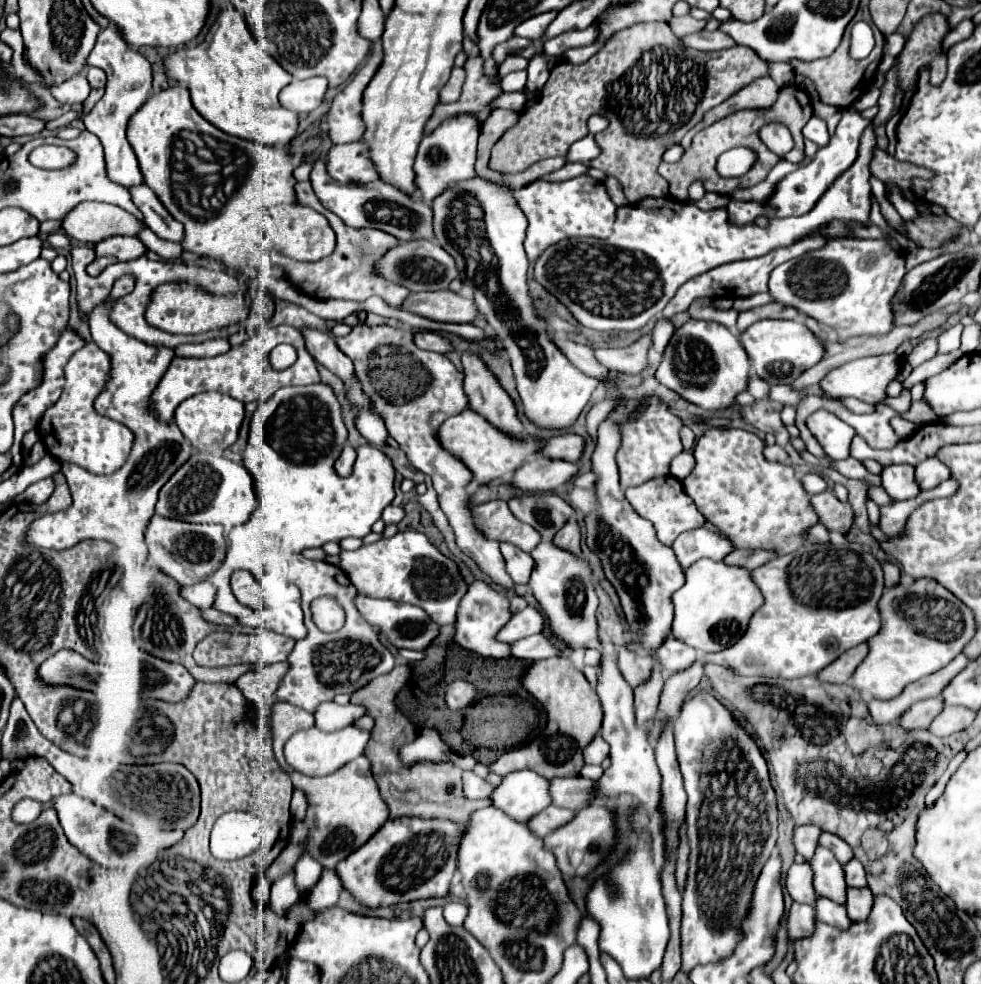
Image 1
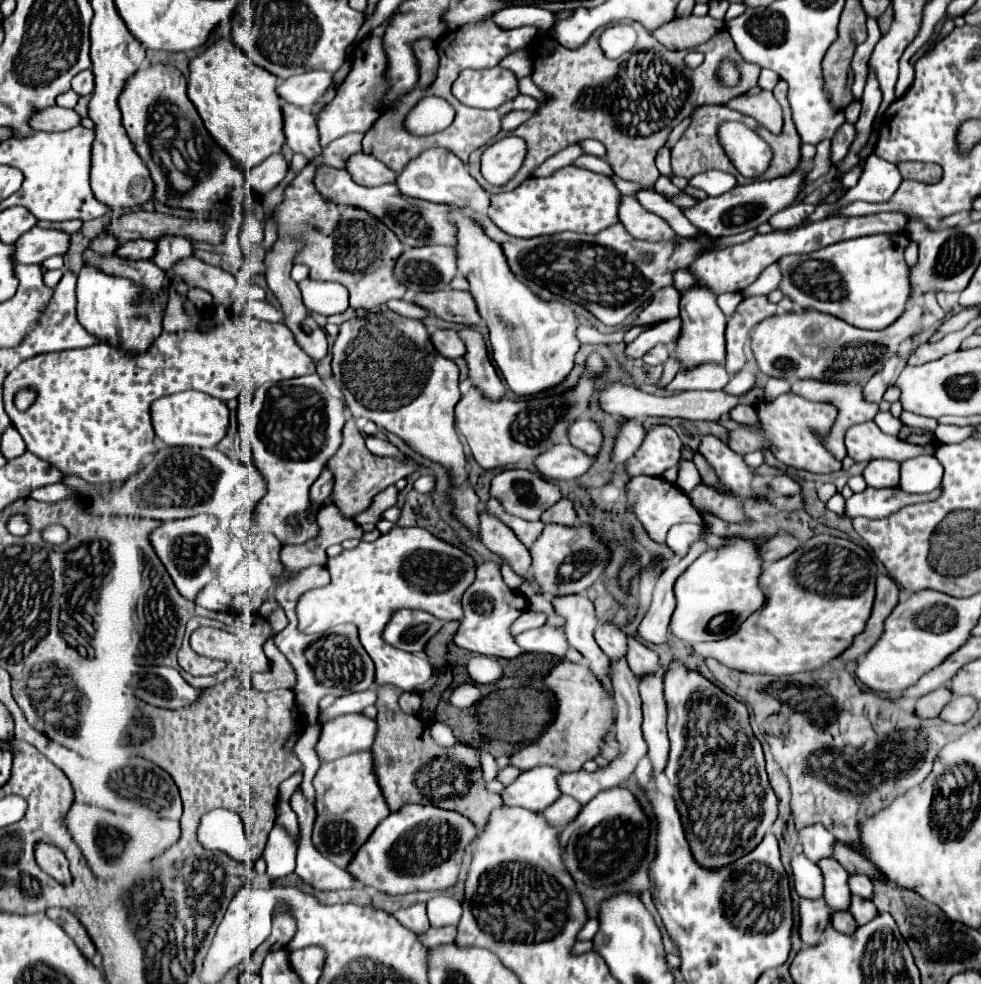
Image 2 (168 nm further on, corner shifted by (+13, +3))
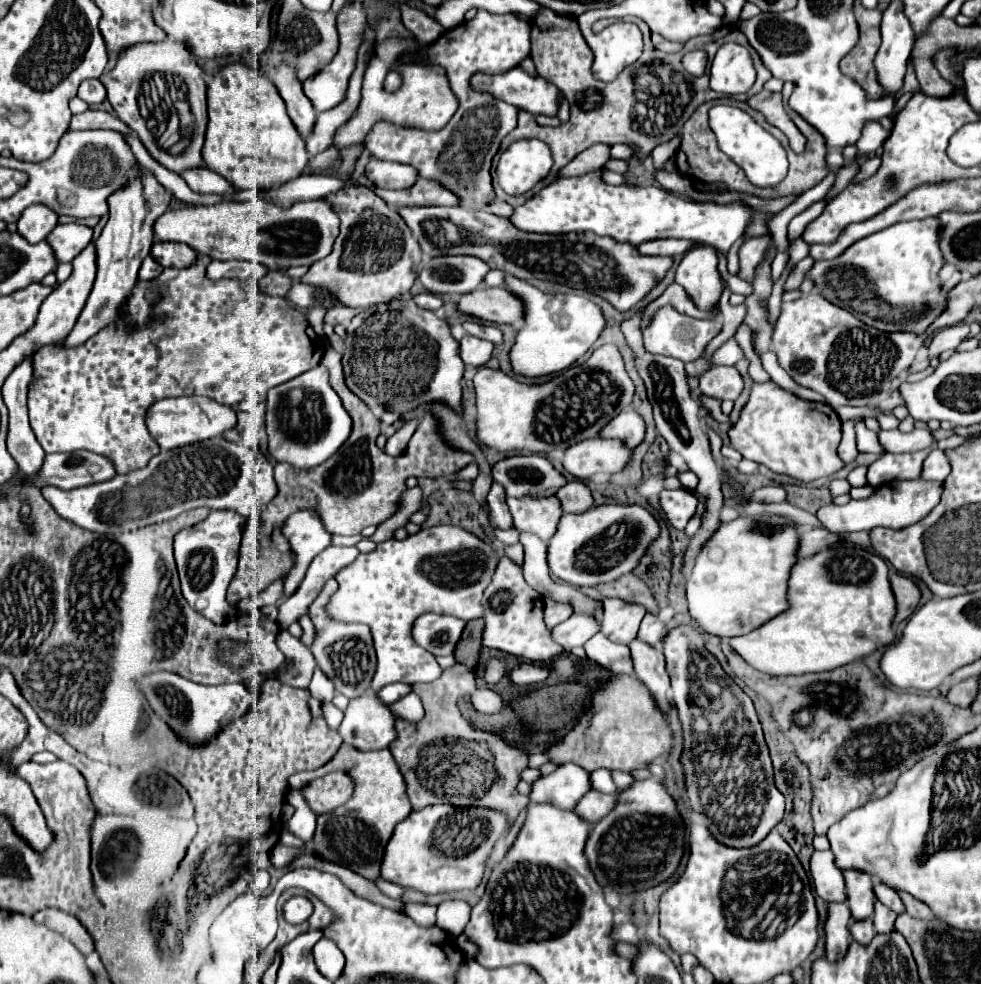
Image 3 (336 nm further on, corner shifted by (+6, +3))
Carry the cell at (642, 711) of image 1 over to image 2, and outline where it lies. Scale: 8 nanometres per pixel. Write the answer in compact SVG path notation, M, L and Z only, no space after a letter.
M629 637L629 653L627 653L629 669L635 673L637 679L645 677L645 673L655 673L659 669L659 657L651 649L647 649L637 639Z

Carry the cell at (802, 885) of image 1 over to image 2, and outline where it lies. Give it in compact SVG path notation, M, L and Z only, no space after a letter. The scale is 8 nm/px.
M795 855L791 859L793 869L793 883L799 897L805 899L821 899L823 889L823 877L815 863L811 863L805 855Z

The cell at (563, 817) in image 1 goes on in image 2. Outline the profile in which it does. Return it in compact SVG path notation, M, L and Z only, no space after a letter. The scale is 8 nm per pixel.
M561 795L549 809L543 811L543 817L549 821L549 825L563 829L569 821L573 821L573 817L579 813L581 803L577 803L575 799Z

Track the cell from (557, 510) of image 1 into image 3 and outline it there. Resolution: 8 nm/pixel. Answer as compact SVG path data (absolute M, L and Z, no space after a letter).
M512 455L492 467L494 481L502 483L508 497L556 493L566 477L542 455Z

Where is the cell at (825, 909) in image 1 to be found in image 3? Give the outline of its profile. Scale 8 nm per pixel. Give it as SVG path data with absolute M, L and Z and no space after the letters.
M864 919L864 921L852 923L850 933L852 933L852 937L854 937L860 945L868 945L868 943L872 941L872 937L876 935L876 929L874 929L874 925L872 925L870 919Z

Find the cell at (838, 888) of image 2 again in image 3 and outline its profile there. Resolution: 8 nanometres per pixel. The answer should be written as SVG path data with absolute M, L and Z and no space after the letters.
M844 871L846 889L848 889L848 905L852 917L856 921L872 917L872 905L876 903L876 895L872 893L872 877L862 871Z

